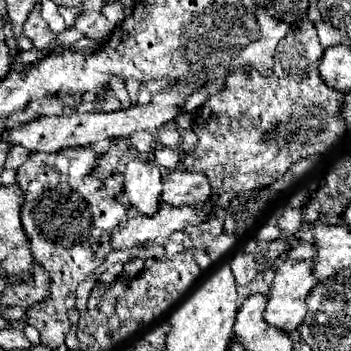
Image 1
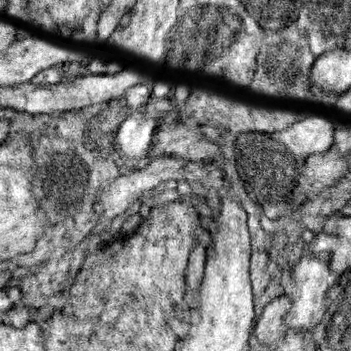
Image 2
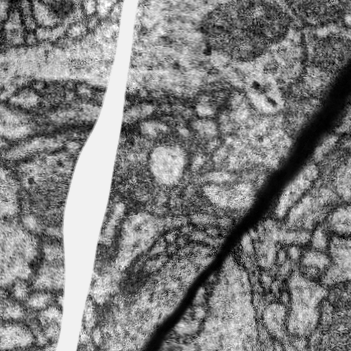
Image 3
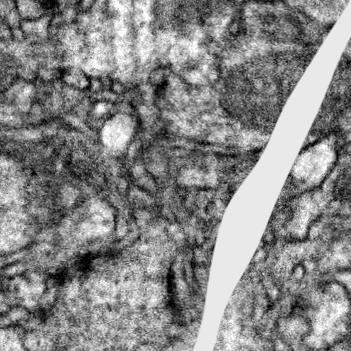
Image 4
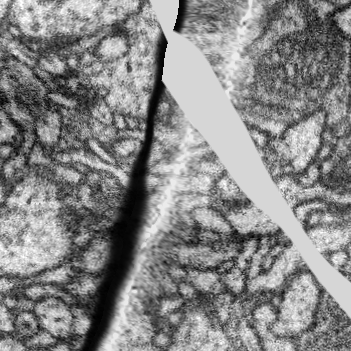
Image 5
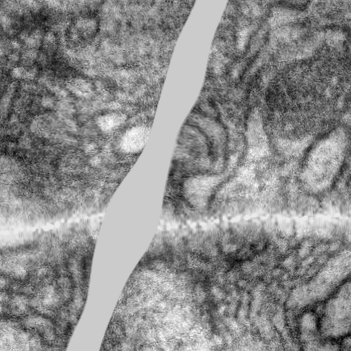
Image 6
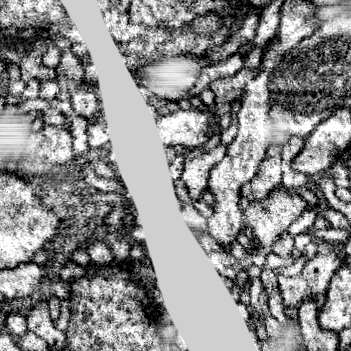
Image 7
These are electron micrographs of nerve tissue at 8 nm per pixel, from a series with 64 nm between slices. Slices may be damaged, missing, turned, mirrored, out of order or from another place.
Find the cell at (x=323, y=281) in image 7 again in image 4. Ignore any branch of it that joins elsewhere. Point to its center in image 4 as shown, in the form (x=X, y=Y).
(x=345, y=248)

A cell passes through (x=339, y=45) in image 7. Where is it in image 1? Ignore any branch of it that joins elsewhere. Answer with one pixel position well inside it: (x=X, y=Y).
(x=250, y=140)

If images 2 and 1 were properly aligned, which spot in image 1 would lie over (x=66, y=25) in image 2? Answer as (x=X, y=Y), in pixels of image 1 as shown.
(x=69, y=12)

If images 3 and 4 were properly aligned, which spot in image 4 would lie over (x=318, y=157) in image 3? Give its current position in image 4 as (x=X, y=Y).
(x=334, y=181)

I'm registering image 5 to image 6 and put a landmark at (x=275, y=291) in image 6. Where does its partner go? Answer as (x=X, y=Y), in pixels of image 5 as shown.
(x=226, y=284)

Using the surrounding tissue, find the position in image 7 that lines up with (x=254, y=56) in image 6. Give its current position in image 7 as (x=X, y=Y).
(x=261, y=42)

